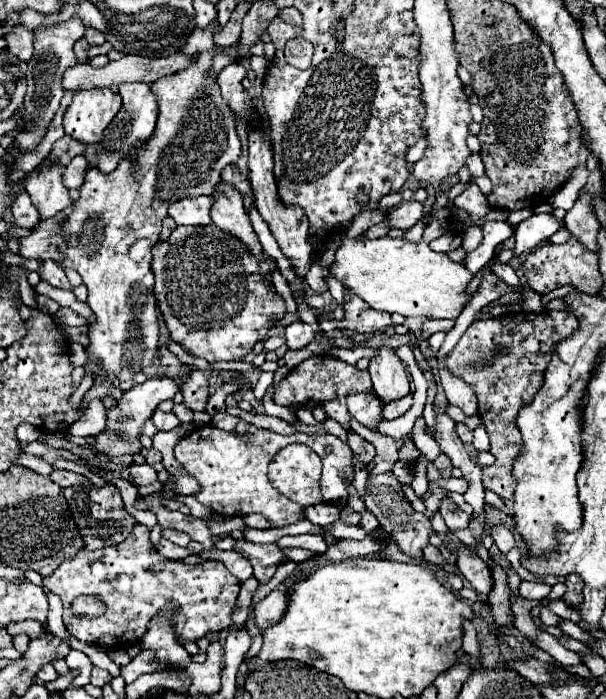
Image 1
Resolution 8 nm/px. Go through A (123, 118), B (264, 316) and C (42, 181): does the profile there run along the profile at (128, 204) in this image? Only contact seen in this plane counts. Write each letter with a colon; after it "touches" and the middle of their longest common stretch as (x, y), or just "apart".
A: touches (137, 143)
B: touches (153, 275)
C: touches (49, 217)

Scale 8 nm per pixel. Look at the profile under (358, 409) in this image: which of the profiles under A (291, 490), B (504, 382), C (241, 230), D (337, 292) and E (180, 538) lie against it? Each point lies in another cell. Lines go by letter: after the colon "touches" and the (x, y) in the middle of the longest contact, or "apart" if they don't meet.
A: apart
B: apart
C: apart
D: apart
E: apart

